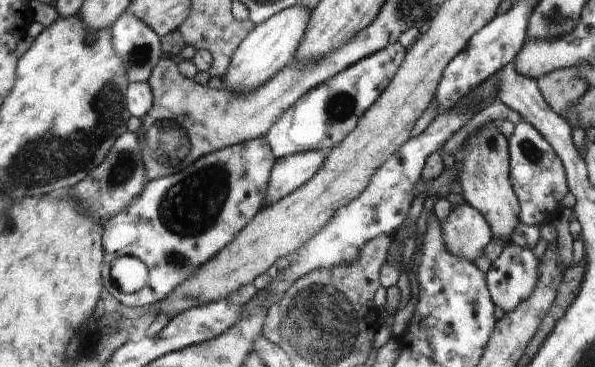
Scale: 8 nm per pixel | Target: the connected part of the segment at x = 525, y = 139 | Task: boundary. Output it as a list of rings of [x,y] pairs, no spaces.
[[[529,122],[515,124],[515,131],[509,138],[509,153],[512,153],[512,185],[520,202],[521,223],[537,225],[561,209],[561,199],[570,191],[567,189],[567,170],[559,154],[540,130]]]

